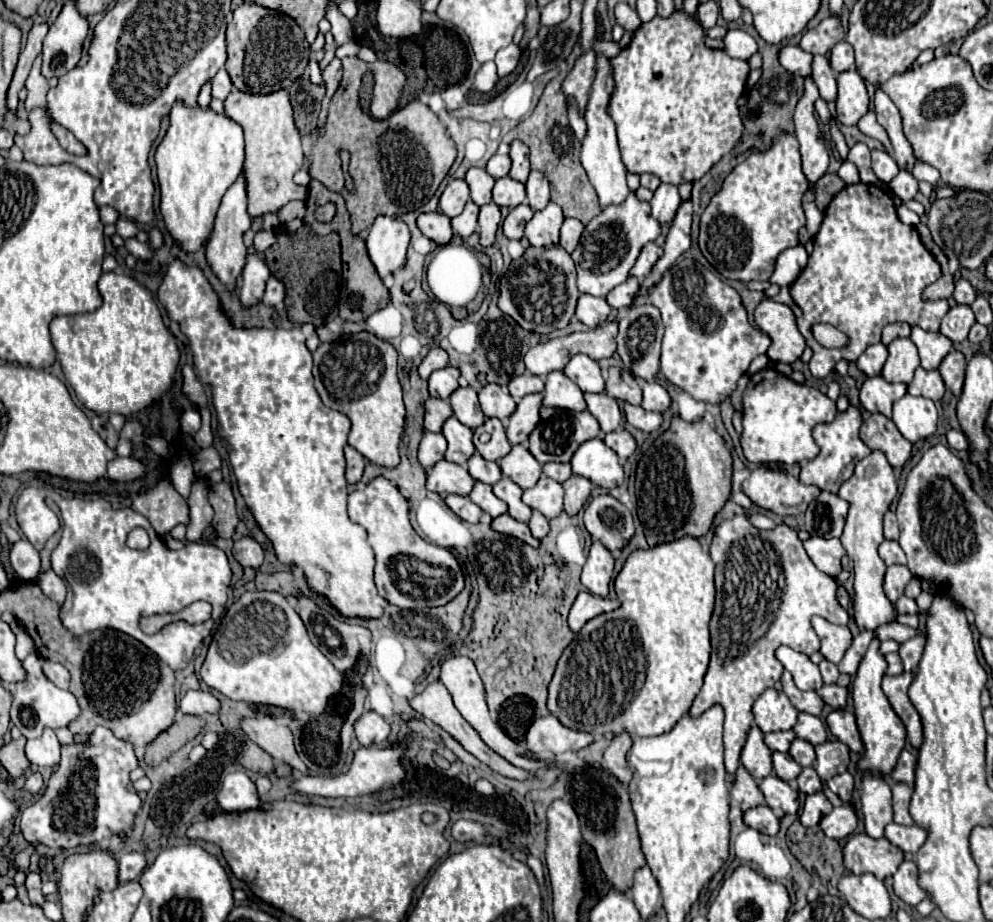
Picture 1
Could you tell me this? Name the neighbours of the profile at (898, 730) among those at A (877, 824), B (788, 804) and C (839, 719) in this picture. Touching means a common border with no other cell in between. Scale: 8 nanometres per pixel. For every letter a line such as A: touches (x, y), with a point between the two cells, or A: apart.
A: touches (876, 774)
B: apart
C: touches (858, 732)

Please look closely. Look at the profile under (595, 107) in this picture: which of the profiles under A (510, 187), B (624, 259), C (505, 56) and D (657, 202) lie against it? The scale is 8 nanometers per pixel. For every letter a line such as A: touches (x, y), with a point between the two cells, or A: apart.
A: apart
B: touches (615, 204)
C: apart
D: apart

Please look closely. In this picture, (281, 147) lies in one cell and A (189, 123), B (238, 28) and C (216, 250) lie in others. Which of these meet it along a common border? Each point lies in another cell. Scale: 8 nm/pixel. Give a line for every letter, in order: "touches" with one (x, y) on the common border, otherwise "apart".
A: touches (243, 137)
B: touches (258, 94)
C: touches (246, 198)

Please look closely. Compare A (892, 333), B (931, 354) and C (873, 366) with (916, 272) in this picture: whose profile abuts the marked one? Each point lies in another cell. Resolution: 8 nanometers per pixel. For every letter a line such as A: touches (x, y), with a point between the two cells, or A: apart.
A: touches (893, 323)
B: touches (924, 329)
C: touches (867, 347)

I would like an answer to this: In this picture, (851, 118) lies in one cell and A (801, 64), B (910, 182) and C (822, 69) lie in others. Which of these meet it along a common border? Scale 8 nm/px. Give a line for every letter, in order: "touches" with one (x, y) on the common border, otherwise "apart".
A: apart
B: apart
C: touches (836, 87)

